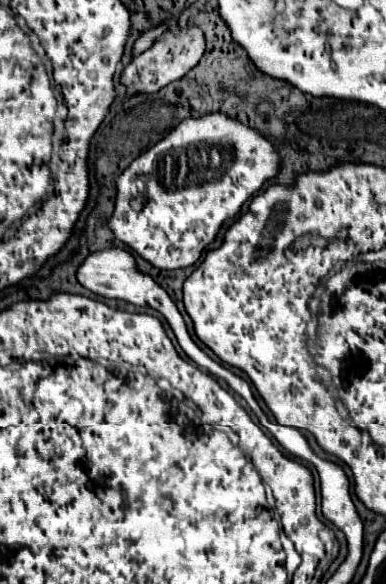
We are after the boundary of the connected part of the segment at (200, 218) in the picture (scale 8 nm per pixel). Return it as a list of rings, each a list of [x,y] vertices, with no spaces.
[[[217,111],[217,113],[207,113],[207,115],[201,115],[201,117],[195,117],[195,119],[183,119],[169,135],[165,135],[165,137],[163,137],[159,143],[155,143],[149,151],[145,151],[143,155],[139,155],[139,157],[119,175],[119,179],[117,179],[115,211],[113,211],[111,219],[107,221],[107,225],[109,225],[109,229],[113,231],[113,235],[115,235],[121,243],[125,243],[129,249],[133,249],[139,257],[143,257],[143,259],[145,259],[147,263],[151,263],[153,267],[157,267],[157,269],[167,269],[167,271],[171,271],[171,269],[183,269],[183,267],[189,267],[189,265],[197,263],[197,259],[201,257],[201,253],[217,239],[217,233],[219,233],[219,229],[223,227],[223,223],[225,223],[227,219],[233,219],[233,217],[241,211],[243,203],[245,203],[251,195],[255,195],[255,193],[263,187],[265,181],[275,179],[275,177],[279,175],[279,169],[281,169],[281,155],[279,155],[279,151],[275,149],[275,145],[273,145],[267,137],[263,137],[257,129],[253,129],[253,127],[249,127],[249,125],[243,125],[241,121],[229,117],[227,113]]]

